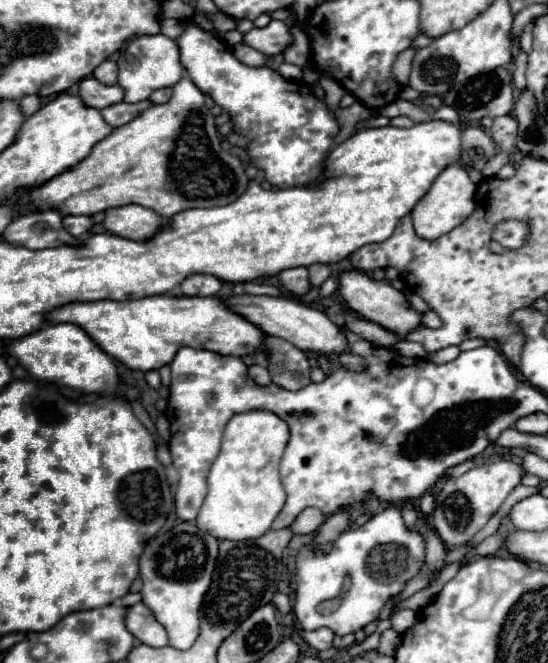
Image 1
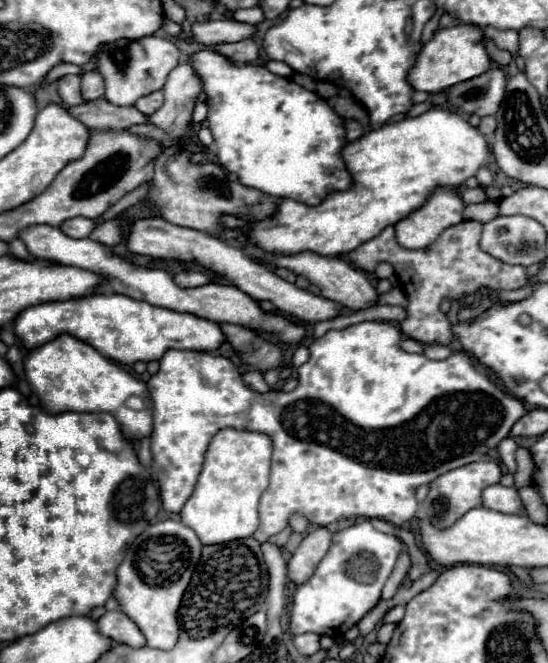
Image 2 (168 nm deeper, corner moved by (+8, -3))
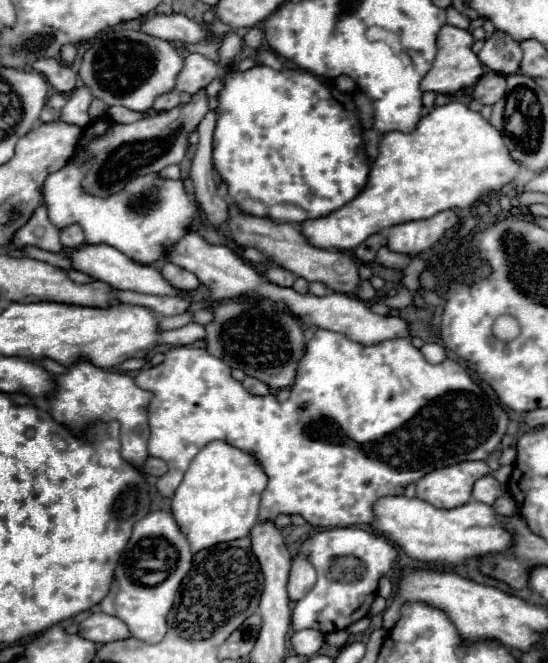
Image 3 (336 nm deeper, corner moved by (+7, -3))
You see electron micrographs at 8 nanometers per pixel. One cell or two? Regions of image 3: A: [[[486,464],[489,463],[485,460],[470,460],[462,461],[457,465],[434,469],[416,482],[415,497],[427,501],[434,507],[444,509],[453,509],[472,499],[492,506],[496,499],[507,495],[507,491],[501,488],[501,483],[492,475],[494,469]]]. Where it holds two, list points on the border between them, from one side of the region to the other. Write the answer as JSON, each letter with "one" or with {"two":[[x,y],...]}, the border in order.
{"A":{"two":[[491,474],[481,476],[471,486],[472,498]]}}

